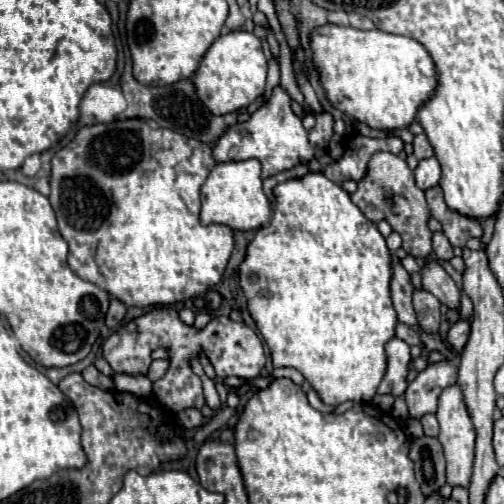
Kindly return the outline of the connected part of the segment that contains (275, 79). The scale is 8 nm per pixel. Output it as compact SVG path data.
M272 58L270 66L268 66L268 86L266 86L266 92L264 92L264 98L270 96L270 90L280 82L280 68L278 68L278 62Z

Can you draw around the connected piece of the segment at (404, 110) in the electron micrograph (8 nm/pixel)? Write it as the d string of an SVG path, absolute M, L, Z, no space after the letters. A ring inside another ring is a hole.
M324 24L314 28L310 36L310 50L314 66L318 68L320 84L324 88L326 98L332 102L334 108L344 112L346 116L352 116L370 128L378 130L400 130L408 126L412 120L416 120L418 108L434 94L436 90L436 70L430 54L422 44L408 36L396 36L382 32L378 28L374 30L356 30L352 26L336 26L336 24Z

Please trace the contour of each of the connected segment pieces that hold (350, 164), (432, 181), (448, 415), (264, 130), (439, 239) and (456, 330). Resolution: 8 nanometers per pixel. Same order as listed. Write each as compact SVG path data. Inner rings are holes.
M354 136L352 140L346 142L346 150L344 156L340 160L336 160L334 164L326 166L326 176L338 184L342 184L344 180L352 178L352 180L360 180L366 170L368 170L368 162L370 156L374 152L380 150L388 150L392 154L400 154L404 148L402 140L398 136L388 136L388 138L366 138L366 136Z
M424 158L418 162L416 170L414 170L414 178L416 178L416 186L420 190L428 190L432 186L436 186L440 182L440 164L436 158Z
M458 384L446 388L446 390L440 394L436 416L438 416L438 422L440 422L440 436L438 436L438 440L440 440L440 444L442 444L442 448L444 448L448 484L450 484L452 488L456 488L456 486L466 488L468 482L470 482L470 476L472 476L476 432L474 432L474 426L472 426L472 420L470 420L470 414L468 414L468 410L466 410L466 404L464 404L464 398L462 398L462 392L460 392L460 386L458 386Z
M276 86L268 102L260 106L248 122L238 122L224 130L224 134L212 148L212 158L216 162L256 158L262 164L262 178L268 178L278 172L290 170L300 162L312 160L314 152L314 146L308 142L308 132L302 126L302 118L298 118L290 108L290 96L280 86Z
M434 232L432 248L434 248L434 254L436 254L438 260L450 260L454 256L452 254L452 246L450 246L448 238L444 236L444 232Z
M460 320L460 322L456 322L456 324L450 328L446 340L448 340L448 344L450 344L456 352L460 352L460 350L466 346L468 334L470 334L470 322Z

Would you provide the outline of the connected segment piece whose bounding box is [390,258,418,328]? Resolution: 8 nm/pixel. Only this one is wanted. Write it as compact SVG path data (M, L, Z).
M398 258L392 262L392 280L390 280L390 294L394 302L394 310L398 314L398 320L404 324L410 324L412 328L418 328L416 314L412 308L412 292L414 286L410 282L410 274L404 270Z

